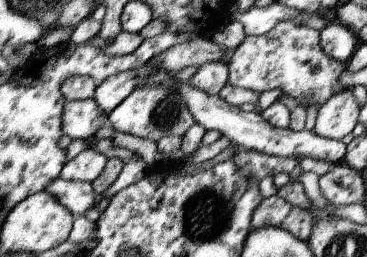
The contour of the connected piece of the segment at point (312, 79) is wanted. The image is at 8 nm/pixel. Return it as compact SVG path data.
M284 20L265 34L246 36L228 63L229 82L260 93L280 89L281 96L294 97L299 104L319 108L344 89L340 87L339 79L346 66L346 63L332 59L322 51L319 35L319 31L302 23Z

